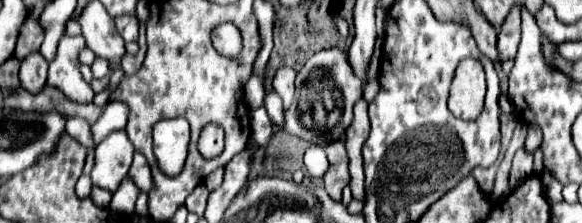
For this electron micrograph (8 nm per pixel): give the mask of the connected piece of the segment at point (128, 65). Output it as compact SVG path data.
M141 25L141 29L139 29L137 43L139 45L139 53L137 53L137 55L129 55L129 53L127 53L127 55L121 59L121 67L127 75L137 73L137 71L141 69L143 61L145 61L145 53L147 53L147 45L145 45L145 25Z

